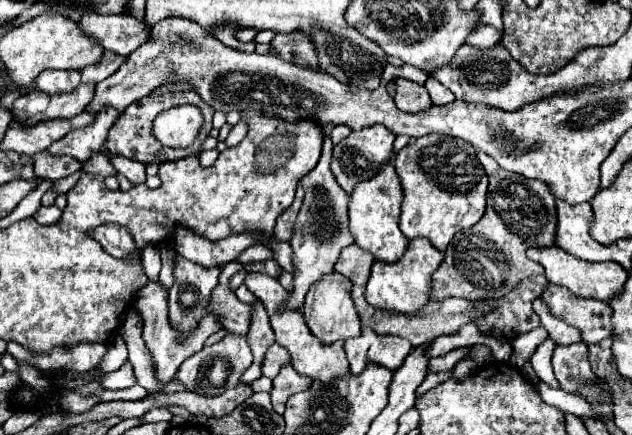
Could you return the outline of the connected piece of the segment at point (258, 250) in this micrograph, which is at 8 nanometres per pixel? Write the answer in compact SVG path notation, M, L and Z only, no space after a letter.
M251 245L235 261L245 265L245 263L255 263L255 261L265 261L265 259L271 259L271 257L273 255L271 255L269 247L265 247L265 245Z

